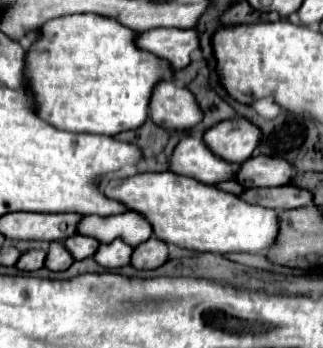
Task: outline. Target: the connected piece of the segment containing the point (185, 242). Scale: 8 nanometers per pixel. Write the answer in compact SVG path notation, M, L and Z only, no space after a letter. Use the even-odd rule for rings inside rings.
M137 173L127 179L109 179L105 197L125 203L129 211L145 215L153 227L153 235L165 243L189 251L209 253L261 253L277 239L277 211L259 205L249 205L237 195L219 191L213 185L203 185L191 177L165 173Z

